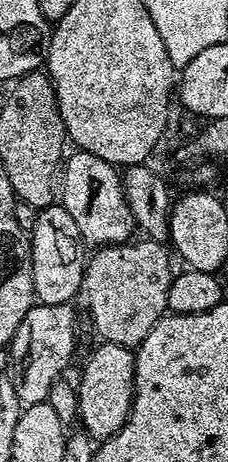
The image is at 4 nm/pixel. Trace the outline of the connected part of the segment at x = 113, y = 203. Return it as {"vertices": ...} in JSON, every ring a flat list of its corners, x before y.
{"vertices":[[73,151,64,158,63,172,59,177,59,203,67,211,67,215,75,219,75,227,79,227,79,235,84,239,86,246,121,245,134,236,135,224,131,207,125,198,122,174,118,166,99,159,99,155]]}

